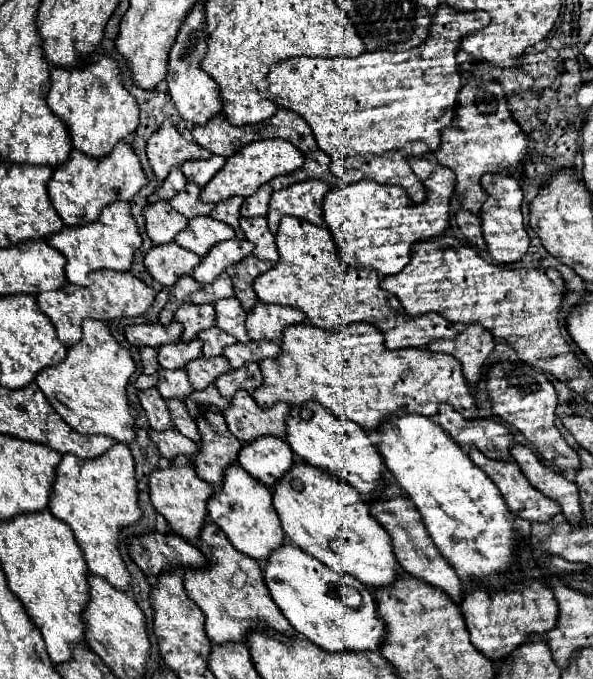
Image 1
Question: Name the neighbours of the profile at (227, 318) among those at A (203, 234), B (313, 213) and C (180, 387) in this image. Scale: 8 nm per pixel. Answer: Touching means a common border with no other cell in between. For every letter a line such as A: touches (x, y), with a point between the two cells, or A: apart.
A: apart
B: apart
C: apart

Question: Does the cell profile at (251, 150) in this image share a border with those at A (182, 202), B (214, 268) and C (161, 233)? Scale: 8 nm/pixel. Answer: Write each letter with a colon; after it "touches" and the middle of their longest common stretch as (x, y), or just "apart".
A: touches (202, 200)
B: apart
C: apart

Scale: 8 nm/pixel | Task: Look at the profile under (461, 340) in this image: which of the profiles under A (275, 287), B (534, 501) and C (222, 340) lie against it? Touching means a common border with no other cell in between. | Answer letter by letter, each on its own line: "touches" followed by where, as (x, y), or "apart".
A: touches (441, 338)
B: apart
C: apart

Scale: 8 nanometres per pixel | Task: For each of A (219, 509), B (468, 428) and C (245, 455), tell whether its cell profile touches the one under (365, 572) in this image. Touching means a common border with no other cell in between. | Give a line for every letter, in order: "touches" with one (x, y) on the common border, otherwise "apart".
A: touches (276, 512)
B: apart
C: touches (282, 476)

